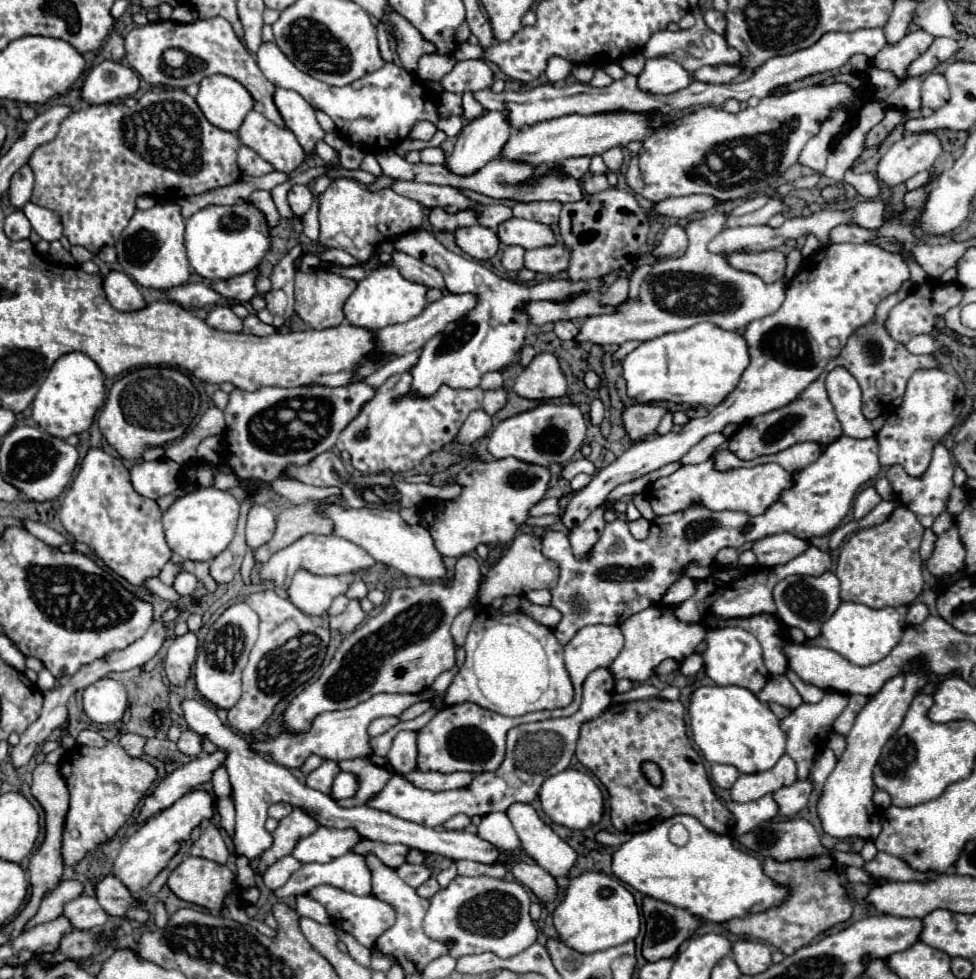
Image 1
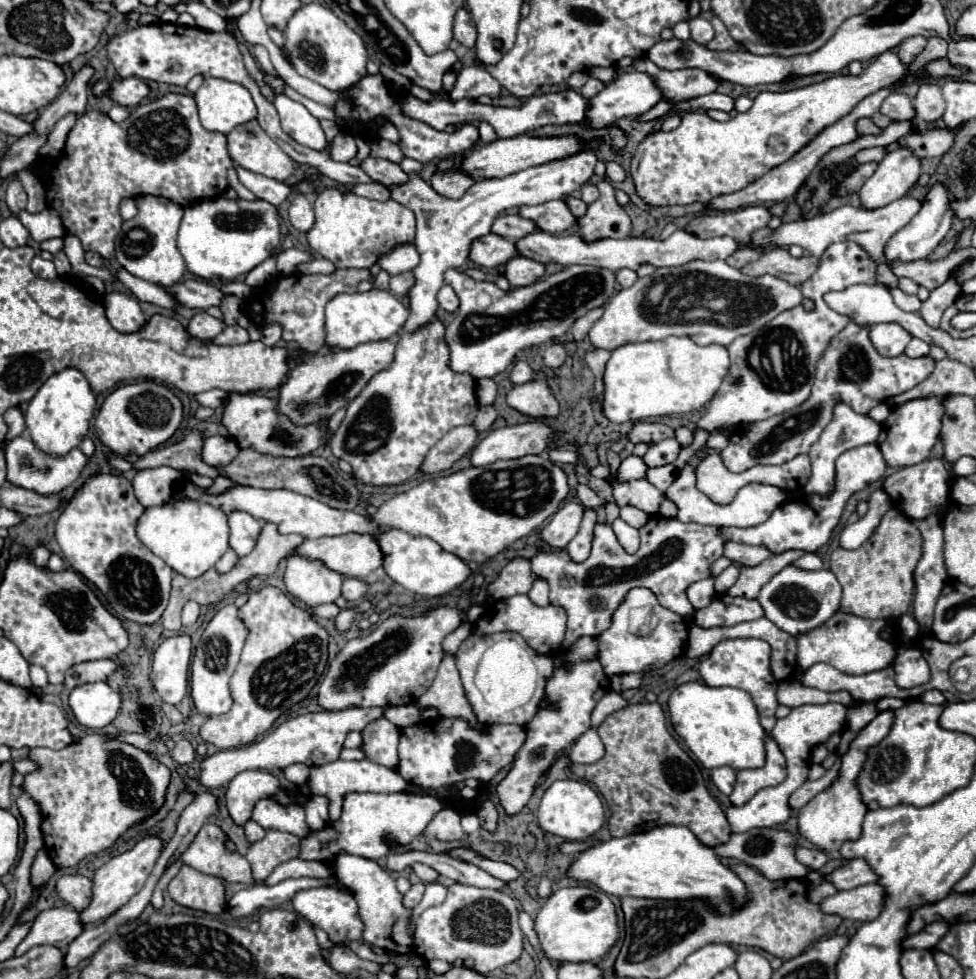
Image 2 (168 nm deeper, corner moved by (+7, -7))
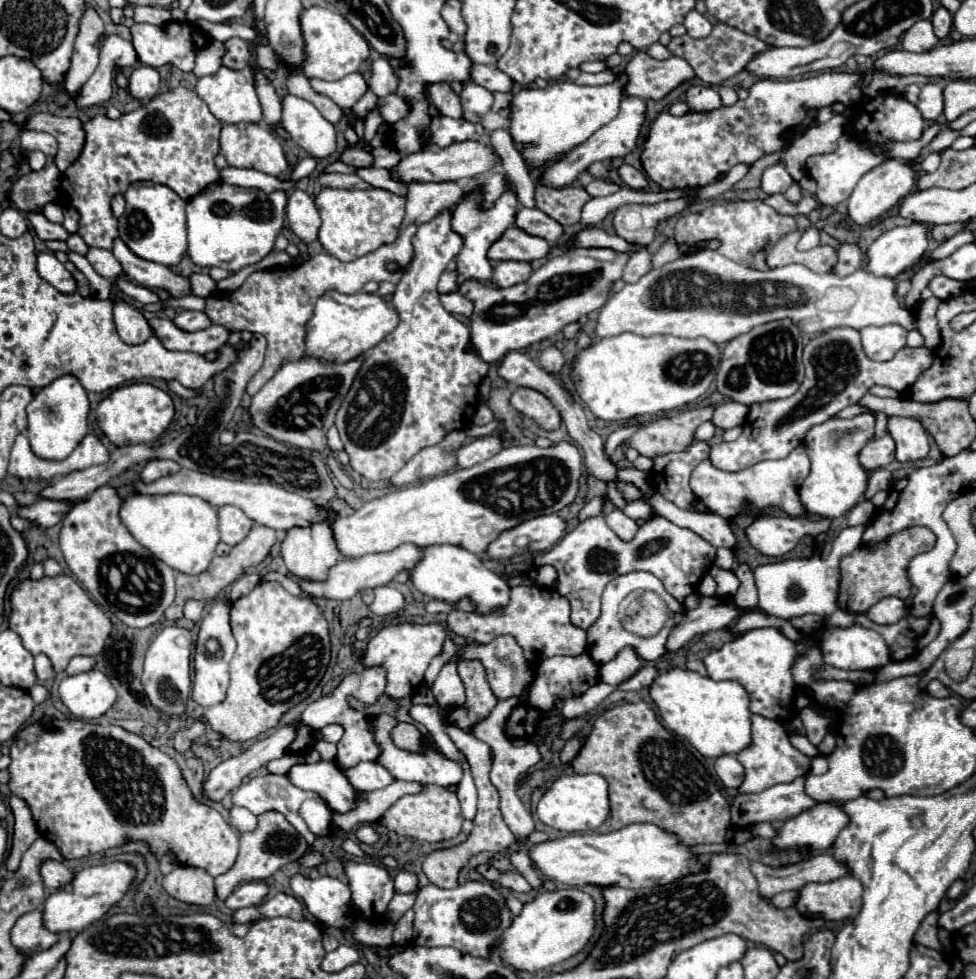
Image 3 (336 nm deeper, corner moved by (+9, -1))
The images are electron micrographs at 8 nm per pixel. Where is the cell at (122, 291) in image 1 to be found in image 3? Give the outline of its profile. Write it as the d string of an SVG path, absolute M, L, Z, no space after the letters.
M124 301L114 303L114 321L120 339L128 345L140 345L152 337L152 329L144 315Z

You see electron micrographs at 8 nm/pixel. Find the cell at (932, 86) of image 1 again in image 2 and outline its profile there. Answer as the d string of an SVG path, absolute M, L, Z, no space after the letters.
M922 83L918 89L918 95L914 97L914 107L916 107L916 117L920 117L928 123L938 121L946 109L940 85Z

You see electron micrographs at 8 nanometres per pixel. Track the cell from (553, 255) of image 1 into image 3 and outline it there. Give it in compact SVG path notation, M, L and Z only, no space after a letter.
M500 261L494 267L494 275L492 275L492 283L496 287L512 287L518 283L524 283L532 273L530 263L524 261Z

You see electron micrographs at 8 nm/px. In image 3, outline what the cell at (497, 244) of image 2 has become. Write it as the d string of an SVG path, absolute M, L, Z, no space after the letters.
M510 227L502 235L502 239L498 239L490 247L488 257L492 261L504 261L504 259L512 259L512 261L534 261L534 259L546 257L548 253L550 253L550 245L548 245L546 239L528 235L520 227Z

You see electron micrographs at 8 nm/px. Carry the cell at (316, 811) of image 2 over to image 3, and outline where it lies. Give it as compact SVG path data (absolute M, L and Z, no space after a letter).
M308 799L302 803L300 807L300 817L306 821L308 829L316 835L316 837L326 837L328 829L330 829L330 821L332 821L332 811L328 805L316 801L316 799Z

